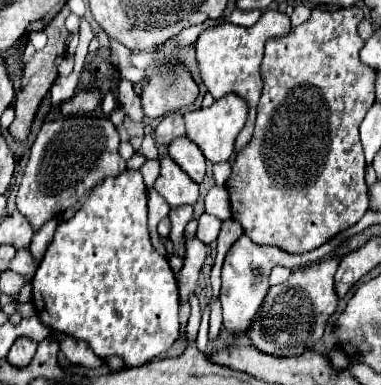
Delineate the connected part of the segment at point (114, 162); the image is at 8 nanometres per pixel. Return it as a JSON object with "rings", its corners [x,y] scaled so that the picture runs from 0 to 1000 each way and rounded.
{"rings":[[[218,299],[218,304],[171,304],[171,309],[113,319],[81,382],[81,408],[66,434],[55,481],[45,491],[45,543],[71,564],[71,574],[81,574],[87,600],[102,600],[123,569],[160,558],[176,538],[192,538],[228,496],[239,496],[276,460],[323,449],[328,413],[307,397],[307,382],[312,382],[312,351],[302,325],[281,304]]]}

